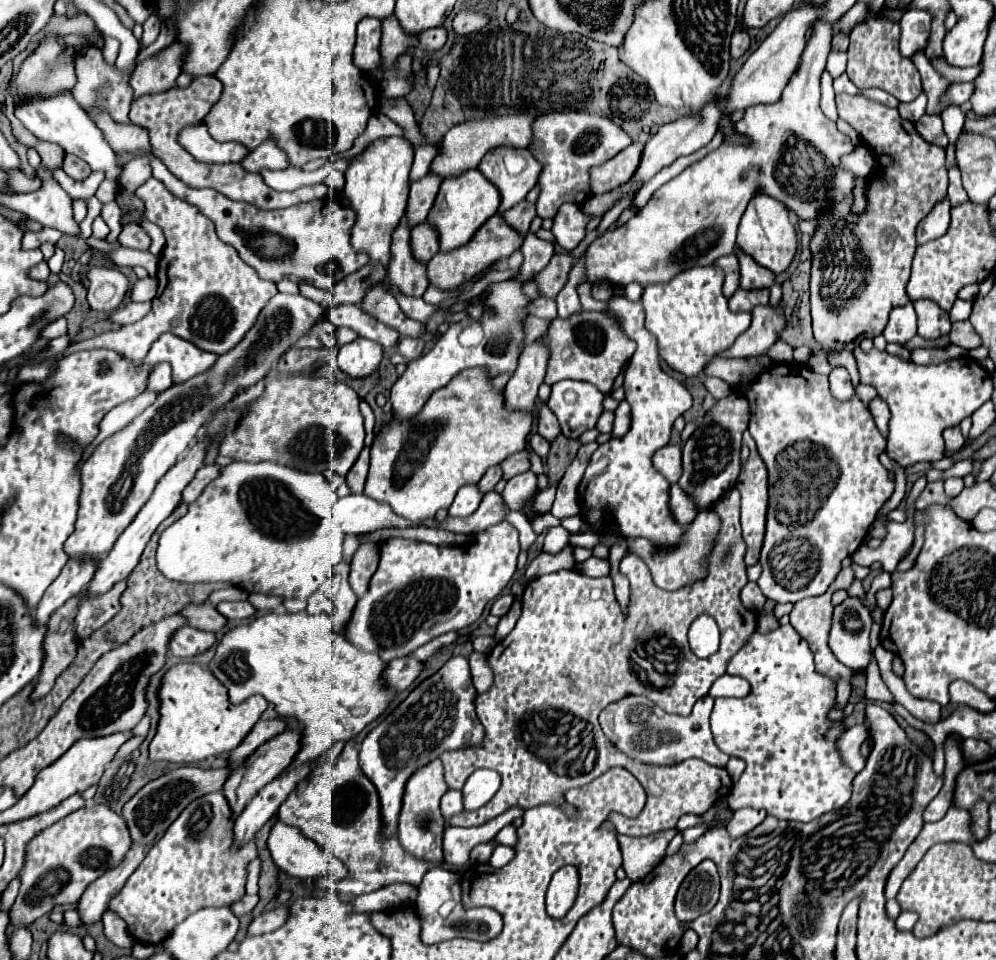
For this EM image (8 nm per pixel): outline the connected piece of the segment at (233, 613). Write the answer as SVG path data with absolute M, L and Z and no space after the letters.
M221 601L217 611L227 619L249 619L255 613L255 607L249 601Z

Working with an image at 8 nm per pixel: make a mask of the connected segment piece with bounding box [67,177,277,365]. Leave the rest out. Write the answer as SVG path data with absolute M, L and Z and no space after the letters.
M155 177L147 179L135 191L135 195L145 203L145 217L159 225L167 239L159 257L159 289L157 297L153 299L153 309L147 317L133 325L73 343L67 351L73 353L79 349L105 347L125 355L131 363L141 365L151 349L151 343L161 333L173 333L205 351L231 351L231 347L235 347L253 327L261 307L265 307L265 303L269 303L269 299L277 293L275 283L261 279L253 267L243 263L233 247L217 237L215 225L201 215L195 205L177 199Z

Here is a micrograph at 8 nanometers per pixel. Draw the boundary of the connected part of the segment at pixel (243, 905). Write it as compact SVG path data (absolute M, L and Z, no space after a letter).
M243 895L241 901L237 901L237 903L231 905L231 911L233 911L237 917L241 917L241 915L249 913L249 911L257 905L257 901L259 901L257 895Z

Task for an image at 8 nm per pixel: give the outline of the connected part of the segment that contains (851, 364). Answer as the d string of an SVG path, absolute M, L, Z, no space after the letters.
M841 351L841 353L837 353L837 355L829 355L829 363L831 363L833 367L835 367L835 365L845 367L845 369L849 371L849 375L851 375L853 385L859 385L859 369L857 369L857 361L855 361L855 357L853 357L851 351Z

